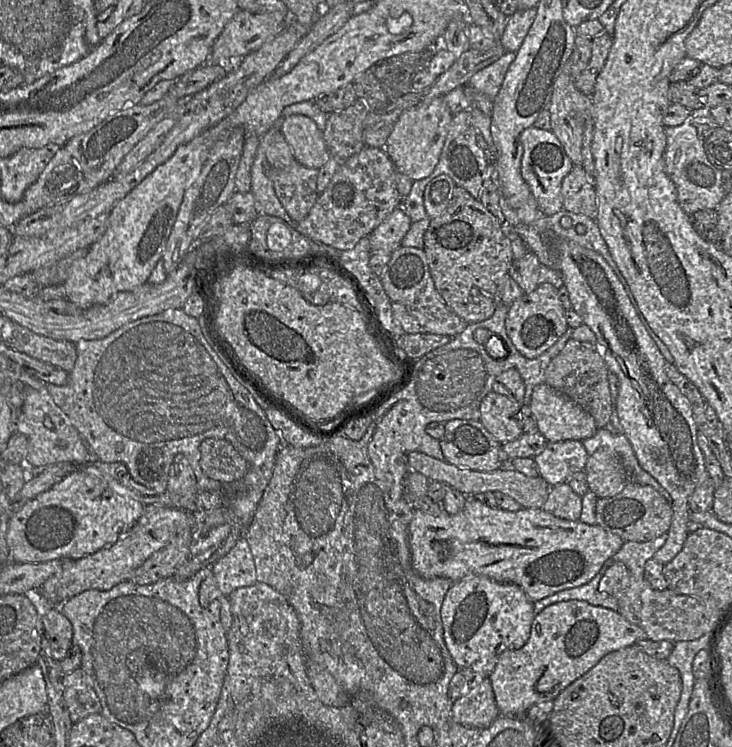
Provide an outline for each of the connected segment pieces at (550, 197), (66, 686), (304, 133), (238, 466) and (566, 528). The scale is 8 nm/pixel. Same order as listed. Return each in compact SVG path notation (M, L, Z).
M531 126L522 131L520 142L523 146L521 175L533 194L540 211L545 216L551 216L563 209L562 180L570 173L574 164L551 130L547 131Z
M81 667L65 675L62 683L63 699L74 724L90 715L100 714L101 703L93 689L92 679Z
M299 114L286 117L281 132L301 165L319 170L330 160L323 130L311 118Z
M207 438L200 445L200 466L210 479L221 483L233 483L244 478L247 461L226 440Z
M469 497L463 509L456 514L433 515L415 510L408 527L408 543L412 567L425 579L443 577L456 582L471 575L486 576L496 582L519 586L535 602L589 582L624 541L598 524L561 519L542 508L521 508L512 512L489 507Z

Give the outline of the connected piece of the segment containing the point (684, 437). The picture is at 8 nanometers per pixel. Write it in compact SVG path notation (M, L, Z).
M561 241L556 244L557 270L567 288L572 309L582 318L596 335L603 360L608 370L618 378L617 413L623 428L623 434L631 444L639 466L651 475L660 487L669 495L673 510L668 537L664 545L653 558L663 564L671 561L683 548L689 534L689 498L695 488L708 477L705 459L697 442L698 427L693 418L688 399L670 381L667 376L668 364L657 345L648 334L637 315L625 288L613 268L597 252L586 249L574 242Z

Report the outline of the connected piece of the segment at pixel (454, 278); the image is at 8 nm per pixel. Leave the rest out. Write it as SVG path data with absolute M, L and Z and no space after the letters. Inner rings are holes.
M456 186L447 208L431 220L424 234L423 250L435 288L446 306L467 324L490 318L501 303L502 279L509 275L514 260L506 230L507 225L502 226L478 199Z

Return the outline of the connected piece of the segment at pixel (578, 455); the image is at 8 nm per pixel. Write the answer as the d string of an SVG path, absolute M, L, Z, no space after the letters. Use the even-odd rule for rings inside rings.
M563 440L547 442L534 461L539 475L552 487L584 470L588 456L582 441Z

